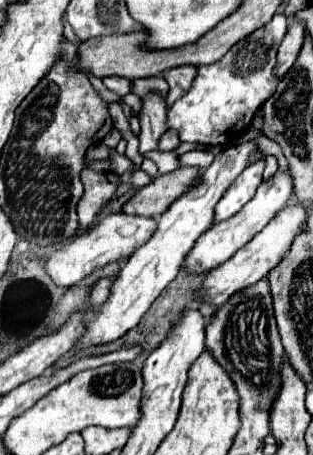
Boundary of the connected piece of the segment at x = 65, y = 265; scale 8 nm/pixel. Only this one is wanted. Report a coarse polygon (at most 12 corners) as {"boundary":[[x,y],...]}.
{"boundary":[[111,213],[45,269],[73,287],[143,247],[157,219]]}

